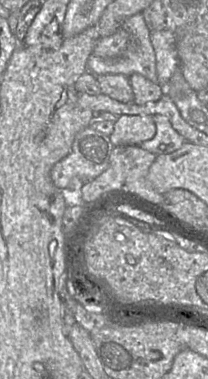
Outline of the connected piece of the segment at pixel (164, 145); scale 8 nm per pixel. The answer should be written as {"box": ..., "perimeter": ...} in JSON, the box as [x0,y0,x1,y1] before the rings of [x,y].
{"box":[139,116,186,155],"perimeter":[[[152,116],[156,126],[155,136],[139,146],[155,155],[168,154],[178,150],[186,140],[172,127],[166,116]]]}

